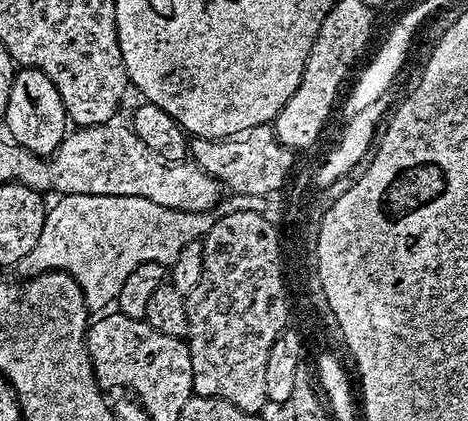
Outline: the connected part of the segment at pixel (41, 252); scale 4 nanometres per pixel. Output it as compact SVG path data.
M64 194L58 199L56 206L52 205L48 209L45 216L45 228L41 228L41 237L38 238L37 244L33 244L33 252L29 252L29 256L25 256L19 261L17 267L18 273L23 273L23 276L34 276L36 274L46 274L48 270L62 270L63 273L69 275L75 283L81 288L83 299L87 305L88 311L99 312L116 301L121 292L121 284L125 284L129 272L133 272L133 268L137 268L137 264L149 264L156 262L164 268L170 267L172 262L177 260L177 256L181 256L181 248L185 248L188 243L202 239L209 228L213 228L216 215L209 210L201 212L181 212L173 208L161 208L161 204L153 204L153 200L145 200L141 196L93 196L92 194Z

